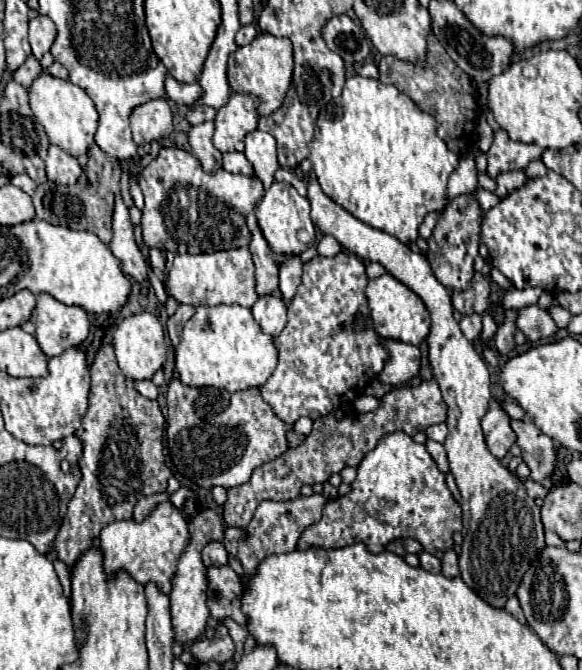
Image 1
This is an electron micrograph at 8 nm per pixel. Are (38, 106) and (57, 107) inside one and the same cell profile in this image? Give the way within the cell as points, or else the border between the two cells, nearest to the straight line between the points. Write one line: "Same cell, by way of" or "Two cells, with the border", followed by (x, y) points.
Same cell, by way of (47, 106)

